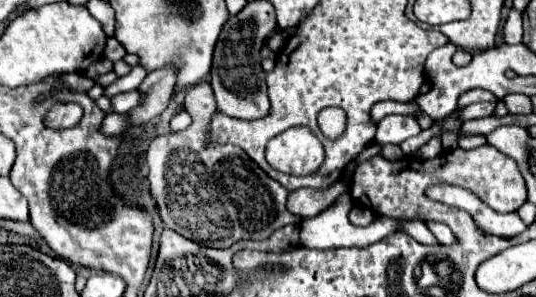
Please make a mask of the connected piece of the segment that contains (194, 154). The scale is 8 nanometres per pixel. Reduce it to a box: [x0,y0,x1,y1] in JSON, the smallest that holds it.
[147,81,303,249]

